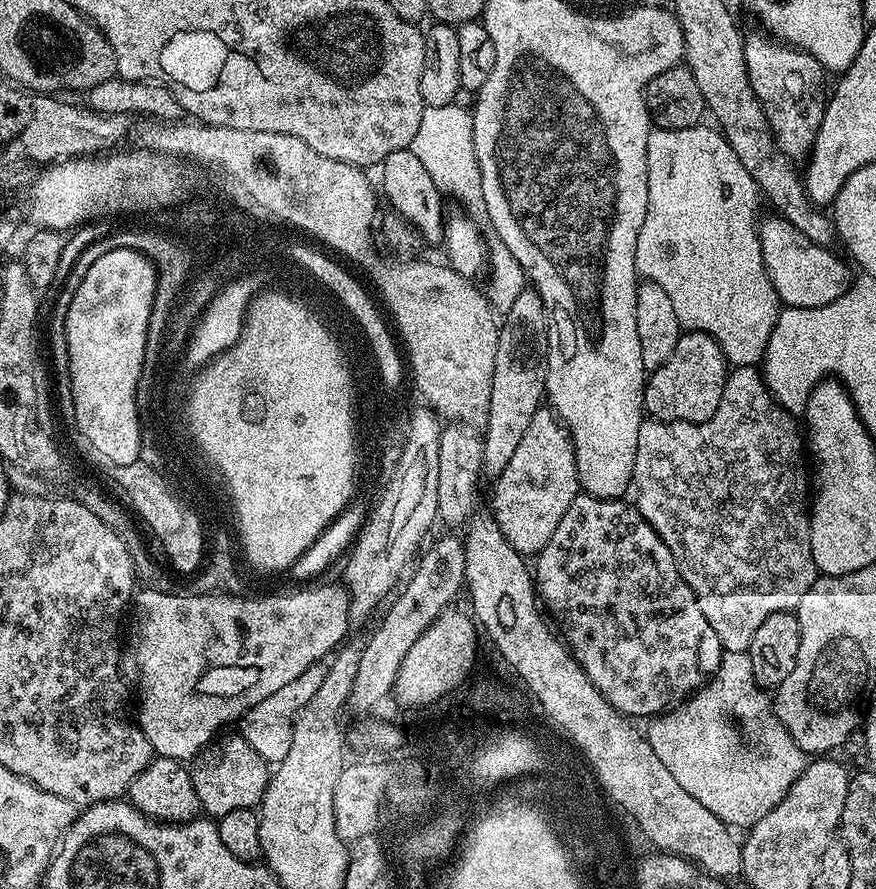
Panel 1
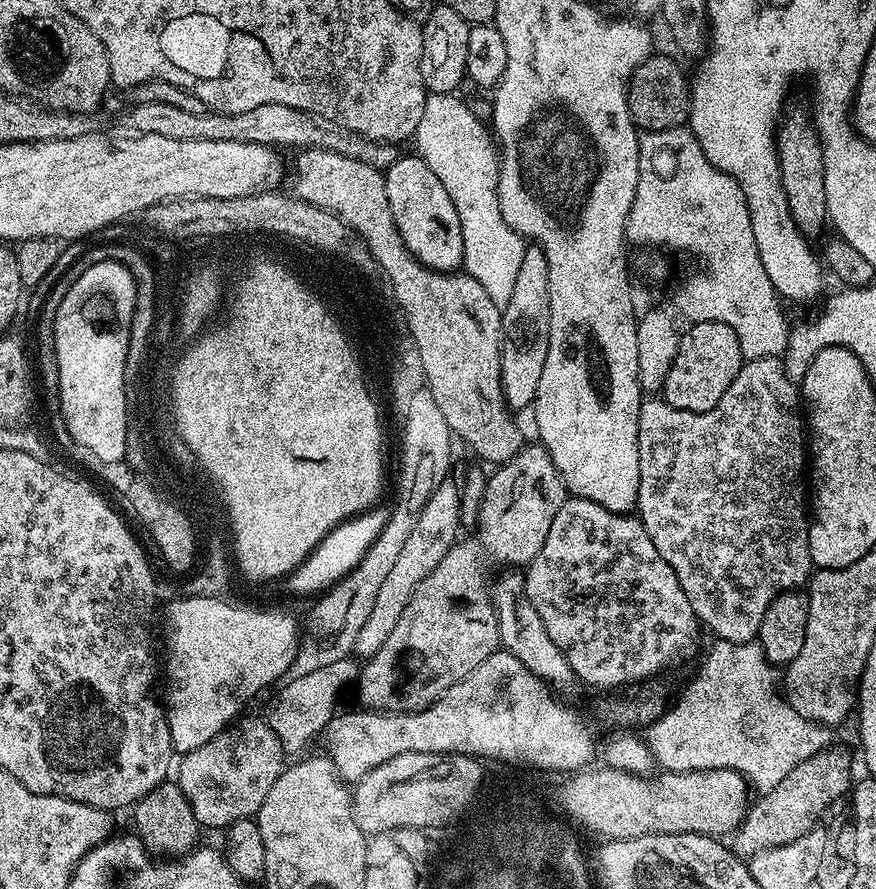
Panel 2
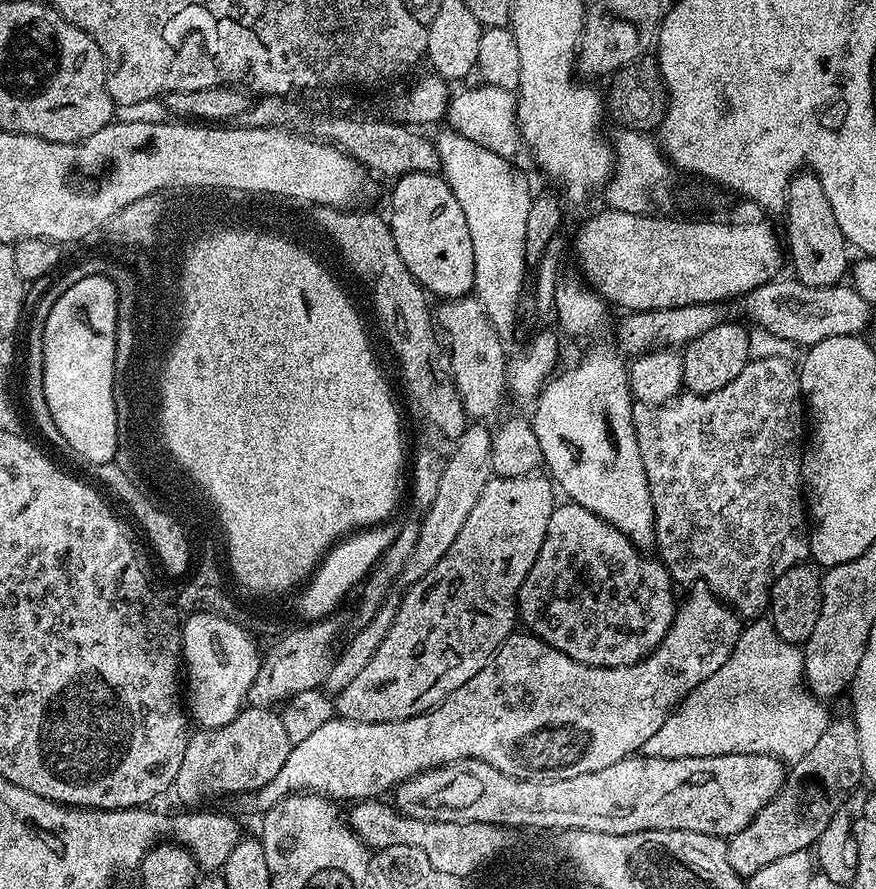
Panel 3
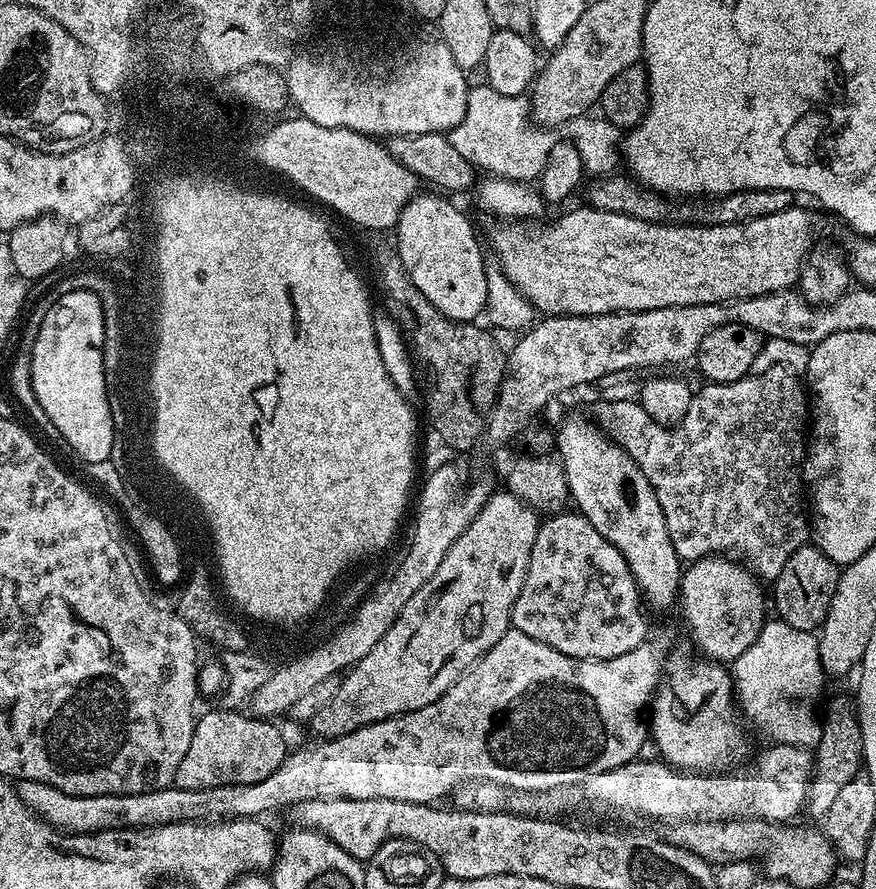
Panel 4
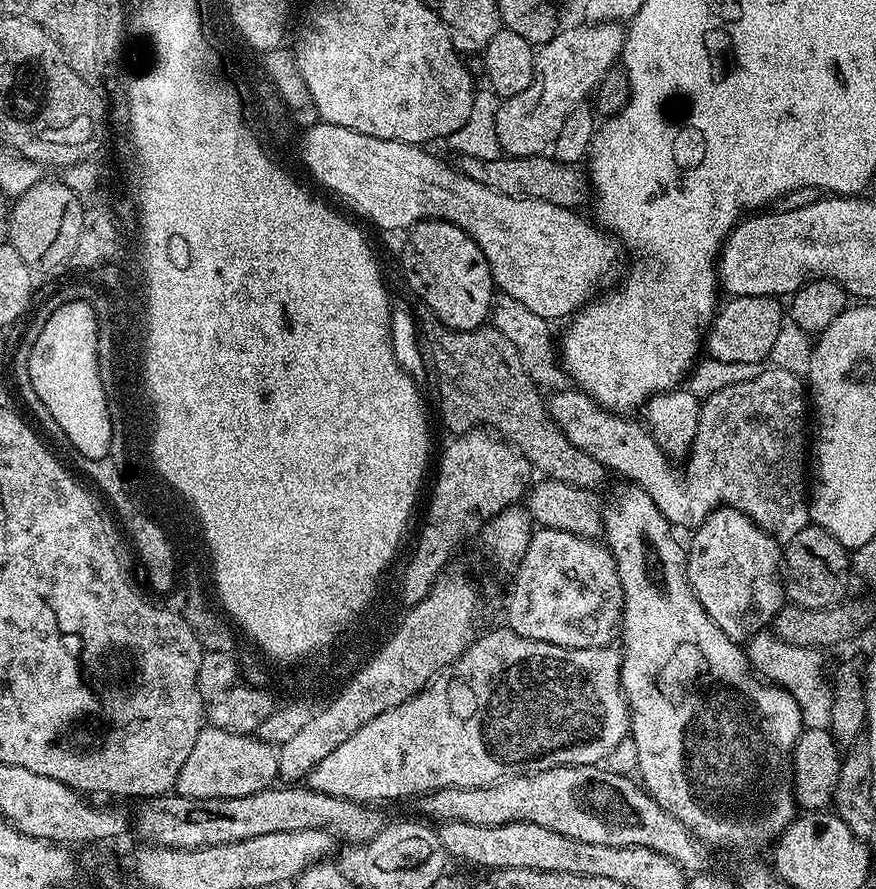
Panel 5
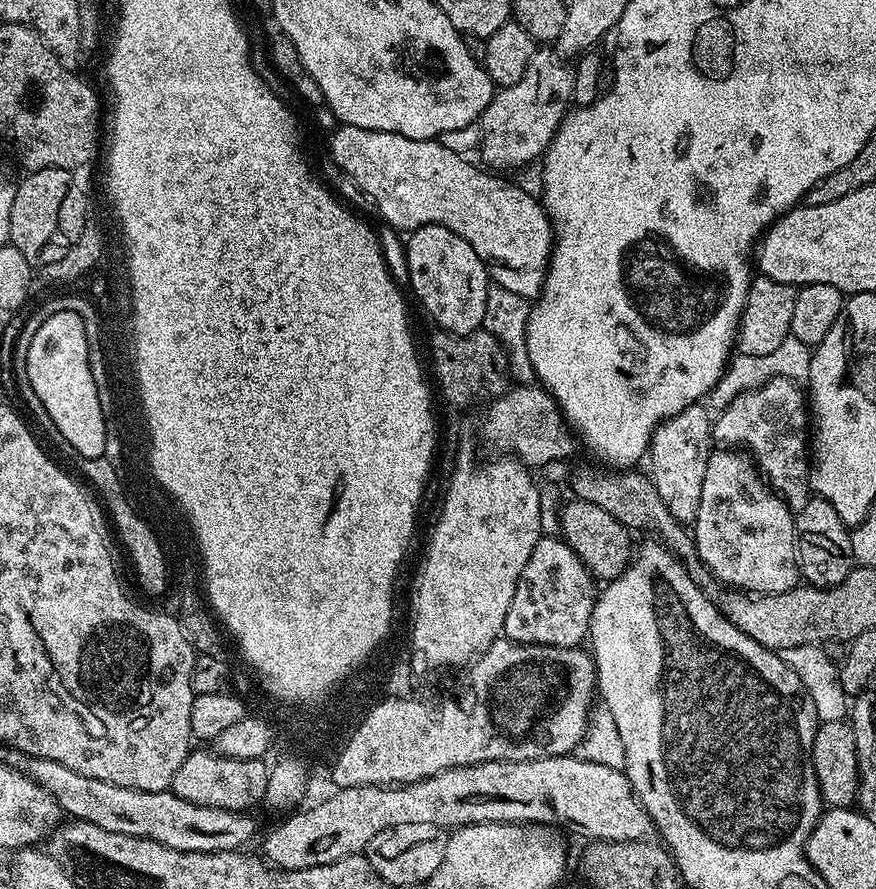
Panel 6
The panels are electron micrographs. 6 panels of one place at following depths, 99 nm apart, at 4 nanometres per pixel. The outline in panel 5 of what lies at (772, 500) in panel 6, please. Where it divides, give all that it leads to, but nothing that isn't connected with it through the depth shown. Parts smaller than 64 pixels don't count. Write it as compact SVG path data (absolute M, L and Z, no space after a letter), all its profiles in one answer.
M721 506L713 512L692 533L692 545L686 548L688 558L688 581L698 602L714 618L718 630L726 638L747 642L765 631L774 617L786 604L786 593L782 579L782 544L775 536L759 528L744 512L736 508Z

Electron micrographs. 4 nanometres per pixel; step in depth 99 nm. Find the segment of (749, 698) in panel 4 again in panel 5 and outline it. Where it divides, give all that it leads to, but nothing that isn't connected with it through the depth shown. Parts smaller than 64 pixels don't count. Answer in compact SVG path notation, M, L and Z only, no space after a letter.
M765 630L747 641L746 651L748 661L763 679L785 688L798 702L804 714L805 728L831 729L832 690L829 677L824 677L824 660L820 657L823 655L817 649L794 646Z

